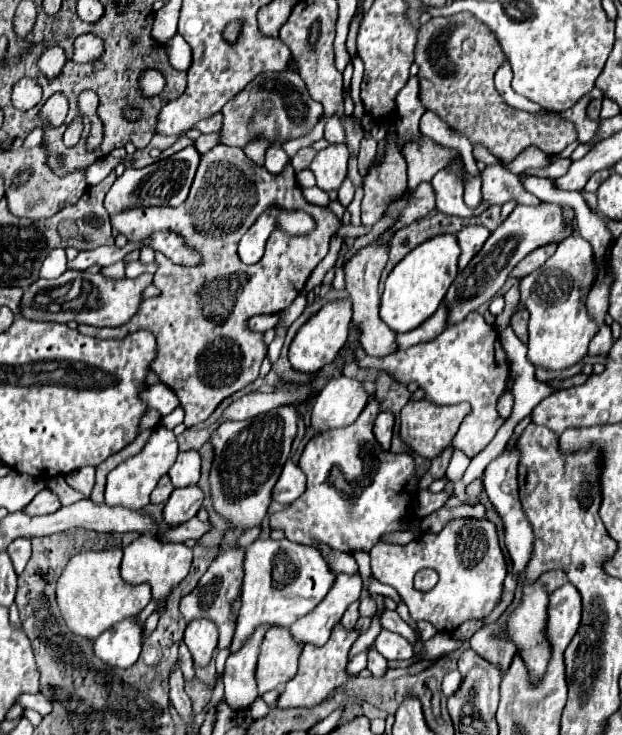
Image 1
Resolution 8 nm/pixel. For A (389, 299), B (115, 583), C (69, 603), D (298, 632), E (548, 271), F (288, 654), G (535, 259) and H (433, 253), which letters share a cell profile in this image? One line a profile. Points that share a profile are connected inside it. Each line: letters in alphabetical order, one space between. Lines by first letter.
A H
B C
D
E
F
G

